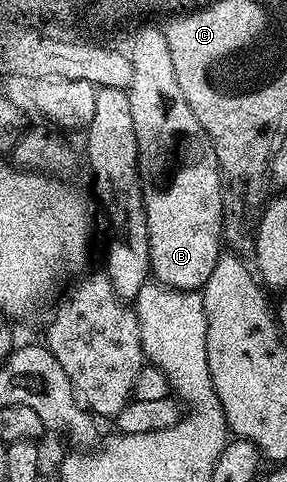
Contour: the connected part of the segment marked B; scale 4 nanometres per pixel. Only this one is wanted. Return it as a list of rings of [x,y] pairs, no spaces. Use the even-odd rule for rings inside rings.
[[[142,27],[134,35],[134,44],[128,47],[128,54],[132,61],[132,81],[128,88],[130,104],[132,105],[132,121],[136,125],[136,145],[138,146],[138,178],[142,185],[142,200],[146,211],[146,224],[148,225],[148,249],[150,250],[150,273],[157,282],[165,287],[171,287],[177,291],[198,291],[212,277],[212,269],[216,269],[218,256],[223,254],[224,242],[222,225],[224,216],[222,214],[222,183],[224,187],[224,176],[218,166],[218,153],[206,138],[206,131],[200,125],[196,113],[188,109],[188,101],[184,101],[184,92],[180,89],[180,81],[176,81],[176,72],[172,65],[172,56],[168,49],[165,30],[158,27]]]

